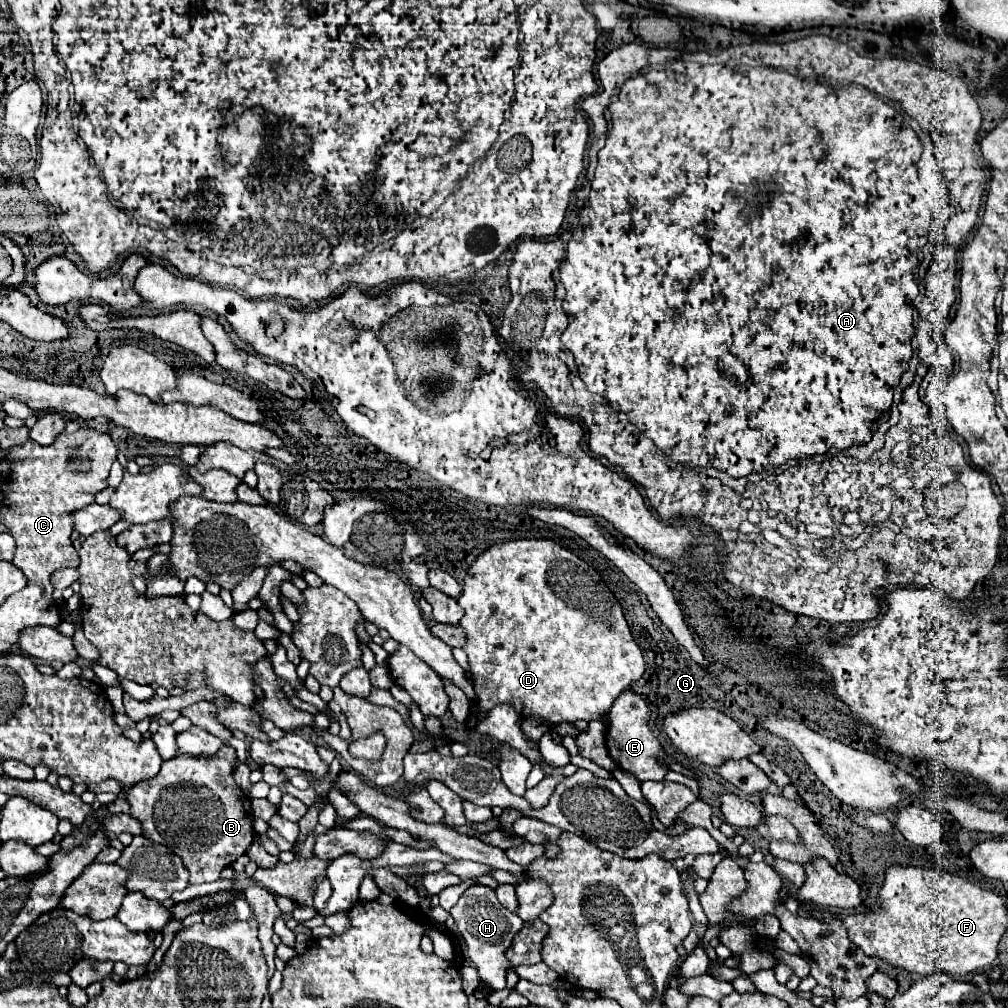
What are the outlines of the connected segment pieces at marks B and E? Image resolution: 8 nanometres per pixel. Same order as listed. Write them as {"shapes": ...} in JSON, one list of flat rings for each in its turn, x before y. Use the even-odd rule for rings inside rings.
{"shapes":[[[223,745,213,757,177,755,169,761,163,761,161,771,153,779,133,785,127,793,127,801,131,805,129,815,141,823,145,837,169,847,175,855,181,857,185,869,189,871,189,883,217,881,221,871,229,867,235,859,245,855,253,843,251,801,233,779,235,761,235,749,227,745]],[[623,691,617,701,613,703,611,711,609,711,611,723,607,727,607,749,609,755,613,757,615,765,623,771,633,773,639,781,661,781,667,773,667,767,659,765,659,761,671,761,671,757,667,757,663,753,661,743,657,741,657,737,651,733,647,721,649,721,649,707,647,703,635,695,633,691]]]}

